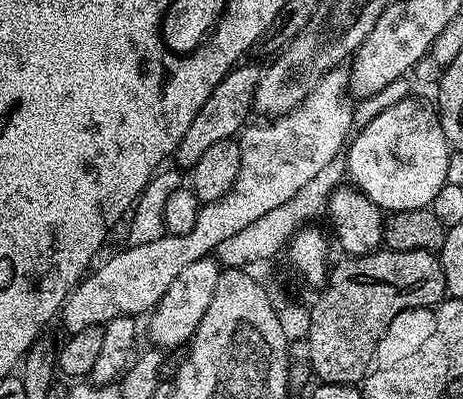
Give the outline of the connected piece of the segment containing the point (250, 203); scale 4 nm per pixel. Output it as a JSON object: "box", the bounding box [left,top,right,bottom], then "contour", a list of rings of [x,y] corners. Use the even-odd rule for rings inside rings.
{"box":[62,67,354,334],"contour":[[[337,67],[330,70],[315,91],[289,113],[265,120],[265,125],[249,124],[238,137],[242,167],[228,194],[220,201],[201,204],[190,231],[165,235],[154,239],[154,243],[128,245],[105,265],[97,264],[64,300],[62,321],[64,317],[67,332],[74,334],[91,325],[103,327],[110,319],[147,314],[190,263],[198,263],[198,259],[213,254],[218,243],[237,234],[242,227],[249,226],[274,207],[282,207],[282,203],[293,199],[326,163],[341,156],[354,129],[354,101],[349,89],[349,70]]]}

